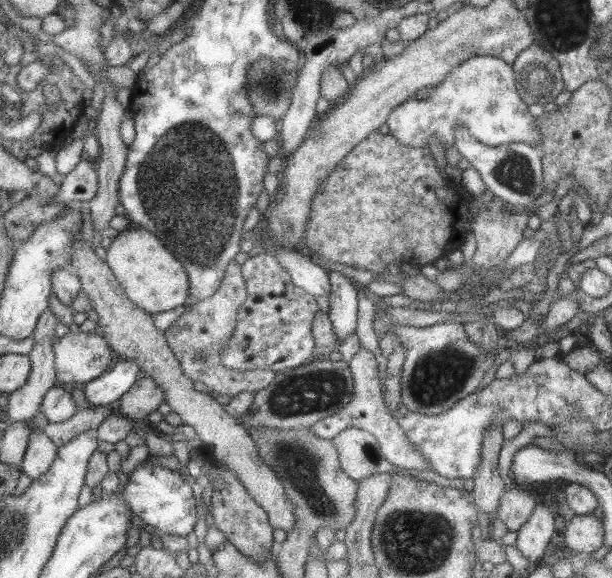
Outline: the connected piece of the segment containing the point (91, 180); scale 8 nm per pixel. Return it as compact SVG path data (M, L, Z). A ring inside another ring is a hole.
M90 159L80 161L68 172L52 200L64 205L75 203L87 204L97 192L97 172L95 162Z

